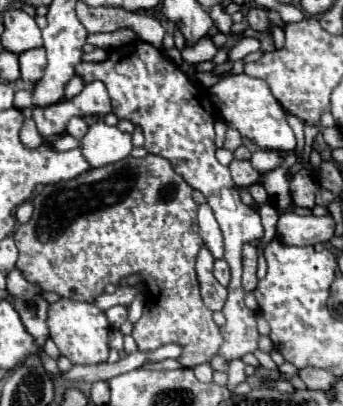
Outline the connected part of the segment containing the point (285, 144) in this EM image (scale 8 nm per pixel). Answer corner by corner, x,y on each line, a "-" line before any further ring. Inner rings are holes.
246,73
242,75
226,75
216,85
210,87
210,95
216,101
226,123
240,131
242,137
250,139
262,149
272,151
294,151
296,139
286,121
286,113
280,103
272,97
270,87
264,79
250,79

